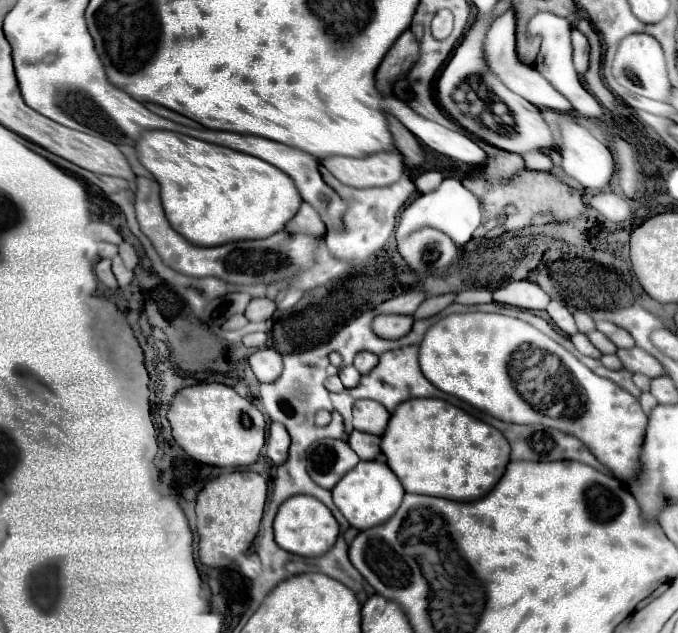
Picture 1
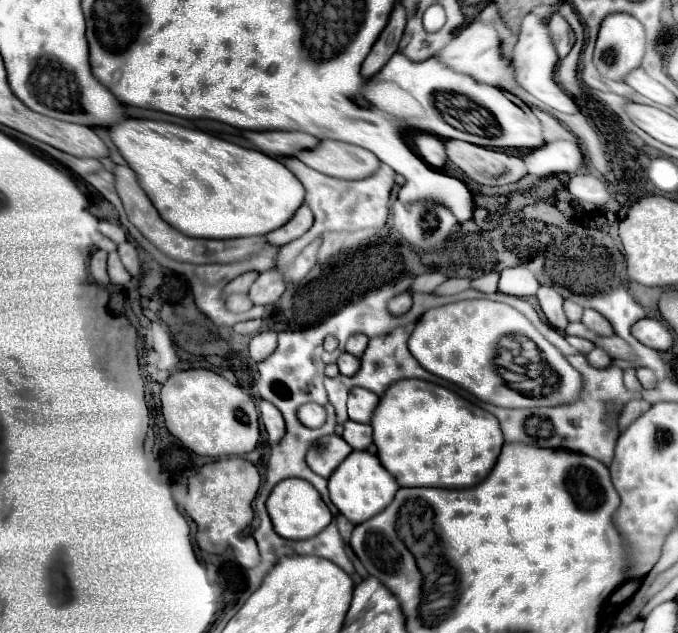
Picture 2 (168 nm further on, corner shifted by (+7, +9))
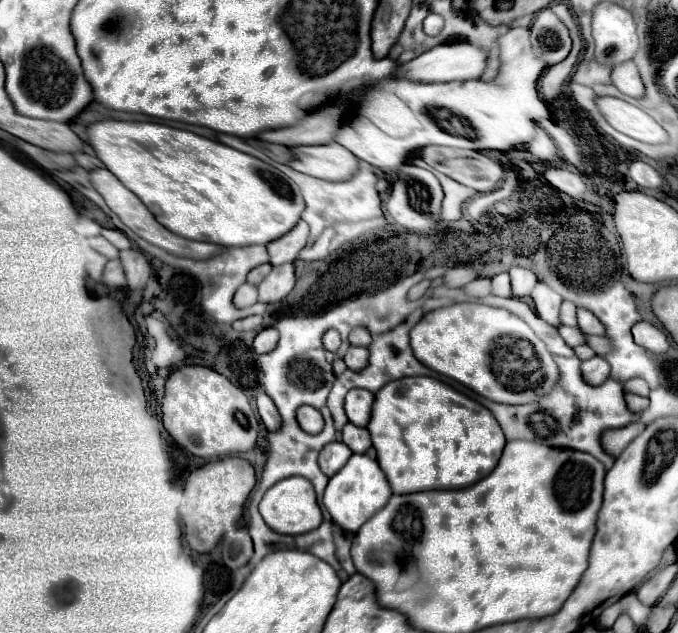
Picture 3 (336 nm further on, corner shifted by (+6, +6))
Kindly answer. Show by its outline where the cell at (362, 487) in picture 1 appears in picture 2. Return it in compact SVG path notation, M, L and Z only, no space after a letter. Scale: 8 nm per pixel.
M353 450L349 458L345 458L345 462L341 462L341 466L337 466L337 470L329 476L331 502L339 508L339 512L351 524L361 524L373 518L373 514L379 514L381 510L385 510L385 506L389 506L397 490L399 486L393 480L393 476L381 466L379 458L369 454L367 450Z

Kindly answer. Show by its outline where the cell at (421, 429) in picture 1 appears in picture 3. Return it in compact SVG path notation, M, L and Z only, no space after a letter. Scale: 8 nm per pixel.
M406 377L384 385L376 393L368 431L394 493L470 487L492 473L506 445L486 407L432 377Z

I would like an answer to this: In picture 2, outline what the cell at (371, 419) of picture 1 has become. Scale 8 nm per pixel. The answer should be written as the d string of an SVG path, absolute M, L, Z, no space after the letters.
M353 388L349 392L349 400L347 400L347 408L349 408L349 418L355 420L355 422L361 422L361 420L371 420L371 414L375 410L379 402L379 396L373 394L371 390L365 390L365 388Z

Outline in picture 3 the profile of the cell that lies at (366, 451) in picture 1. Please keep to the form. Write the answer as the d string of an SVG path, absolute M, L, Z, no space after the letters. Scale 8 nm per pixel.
M346 423L342 429L342 441L354 451L354 453L366 453L372 447L370 433L364 427L356 427L352 423Z

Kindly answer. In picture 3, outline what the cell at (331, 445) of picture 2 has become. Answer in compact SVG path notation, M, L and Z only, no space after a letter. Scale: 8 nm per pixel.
M334 441L334 443L328 443L320 451L318 465L320 465L320 469L322 469L322 473L326 477L332 477L334 473L338 473L338 469L342 469L346 465L346 461L350 459L350 455L352 455L352 451L344 443Z

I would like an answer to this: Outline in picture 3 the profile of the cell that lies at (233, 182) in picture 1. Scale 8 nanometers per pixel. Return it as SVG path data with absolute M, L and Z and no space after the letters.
M106 119L92 123L88 127L88 137L90 145L96 151L96 157L106 165L106 169L110 169L132 193L142 199L142 203L154 213L158 223L180 237L208 241L224 247L266 245L288 233L300 221L300 215L304 211L304 199L300 193L296 193L294 197L282 197L264 179L262 173L270 169L270 165L196 133L174 129L162 123Z

